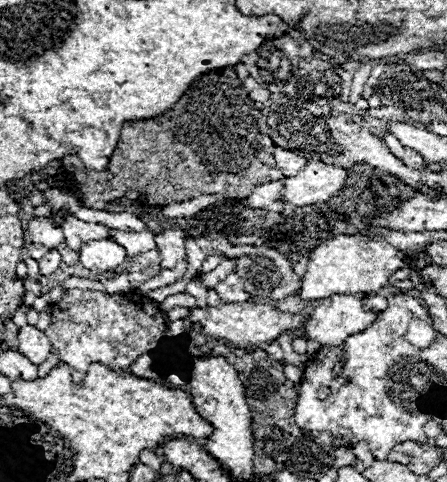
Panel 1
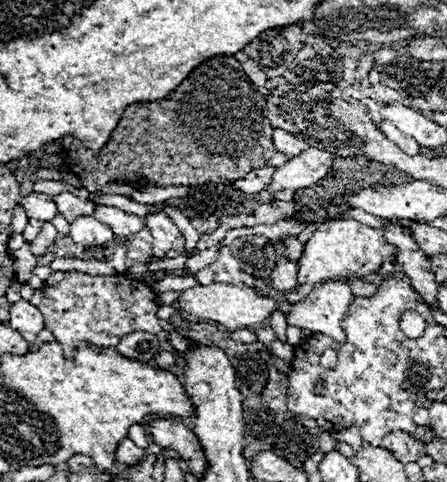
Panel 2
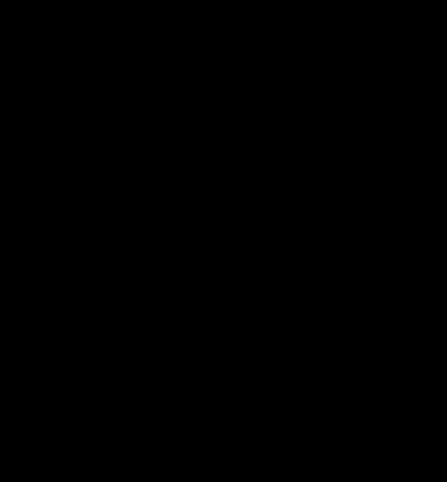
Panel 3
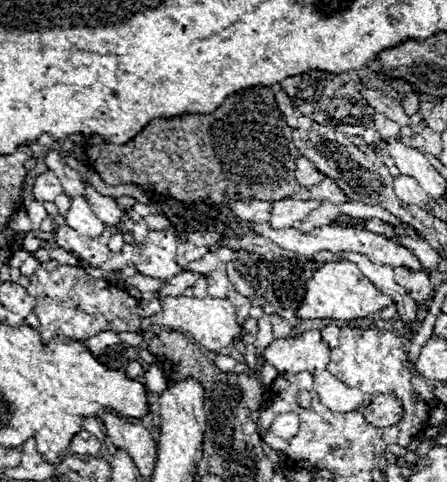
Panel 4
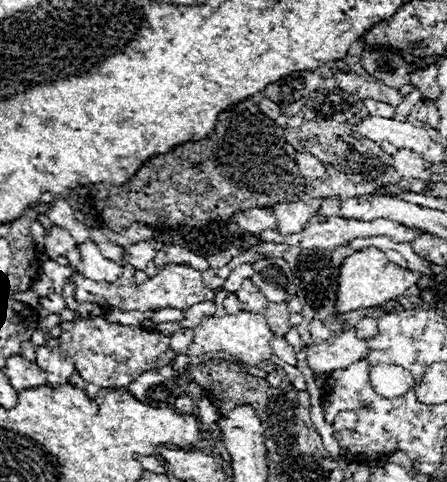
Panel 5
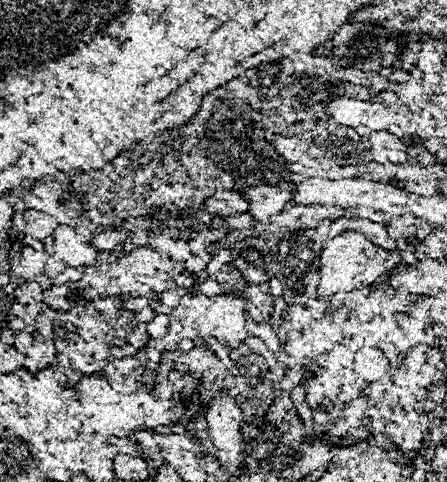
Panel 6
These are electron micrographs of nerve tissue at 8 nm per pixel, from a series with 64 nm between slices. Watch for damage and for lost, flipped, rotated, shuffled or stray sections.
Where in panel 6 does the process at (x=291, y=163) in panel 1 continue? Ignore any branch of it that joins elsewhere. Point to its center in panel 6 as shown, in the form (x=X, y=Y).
(x=292, y=149)

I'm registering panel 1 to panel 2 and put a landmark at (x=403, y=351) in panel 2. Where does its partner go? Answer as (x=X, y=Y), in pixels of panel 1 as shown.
(x=411, y=365)

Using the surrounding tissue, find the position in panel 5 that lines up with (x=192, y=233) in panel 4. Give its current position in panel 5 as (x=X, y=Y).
(x=211, y=255)

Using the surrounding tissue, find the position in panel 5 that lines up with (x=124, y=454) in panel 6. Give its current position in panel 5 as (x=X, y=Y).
(x=144, y=469)

